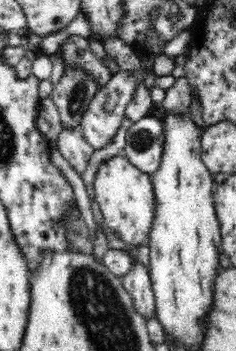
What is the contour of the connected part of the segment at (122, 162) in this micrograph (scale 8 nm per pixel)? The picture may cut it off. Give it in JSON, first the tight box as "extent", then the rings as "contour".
{"extent":[93,153,156,246],"contour":[[[121,153],[99,164],[93,186],[105,226],[125,244],[145,246],[155,220],[156,193],[151,175],[133,166]]]}

